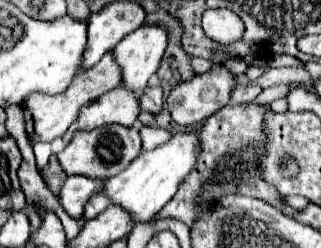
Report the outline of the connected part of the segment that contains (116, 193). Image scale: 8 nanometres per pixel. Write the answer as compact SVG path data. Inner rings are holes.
M187 129L175 133L167 143L159 145L153 151L141 151L119 175L111 177L103 189L107 197L111 197L113 203L123 205L129 209L129 213L145 223L149 221L179 189L179 185L185 181L185 177L195 169L197 157L201 151L199 143L199 129Z

